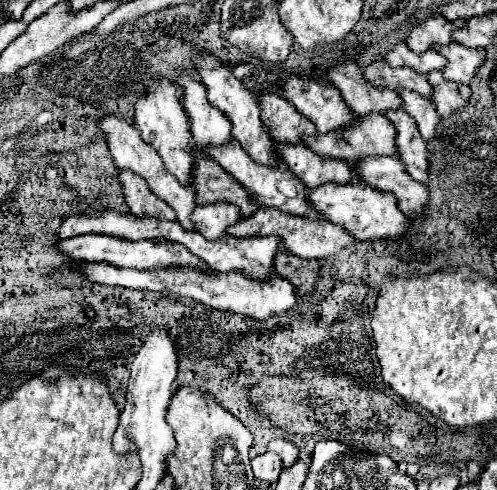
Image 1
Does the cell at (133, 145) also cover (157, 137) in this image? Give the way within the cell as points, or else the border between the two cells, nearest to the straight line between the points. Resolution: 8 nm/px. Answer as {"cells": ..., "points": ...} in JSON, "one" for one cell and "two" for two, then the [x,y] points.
{"cells":"two","points":[[135,124],[138,131],[140,131],[142,139],[149,146],[156,149],[169,174],[172,174],[173,178],[176,178],[180,185],[193,189]]}

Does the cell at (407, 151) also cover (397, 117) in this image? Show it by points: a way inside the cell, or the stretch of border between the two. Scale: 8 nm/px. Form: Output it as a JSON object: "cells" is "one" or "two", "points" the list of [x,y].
{"cells":"one","points":[[406,147],[406,124]]}

